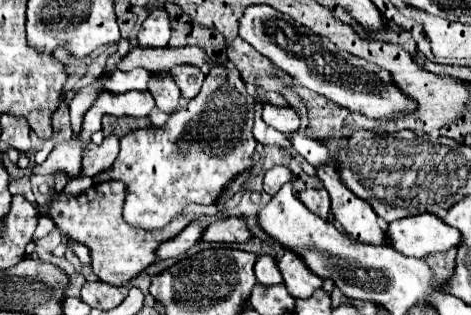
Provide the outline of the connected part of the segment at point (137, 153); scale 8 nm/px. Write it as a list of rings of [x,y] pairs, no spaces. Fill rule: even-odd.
[[[213,67],[205,77],[205,83],[195,99],[187,105],[171,113],[169,121],[163,127],[151,125],[145,129],[133,129],[123,135],[119,155],[109,171],[101,171],[93,177],[95,183],[103,181],[123,181],[125,183],[125,203],[123,203],[123,219],[133,229],[161,229],[173,217],[183,213],[189,203],[213,205],[227,189],[227,185],[247,171],[253,165],[253,153],[257,141],[253,137],[253,119],[255,119],[255,101],[245,91],[245,83],[241,81],[235,67]]]

